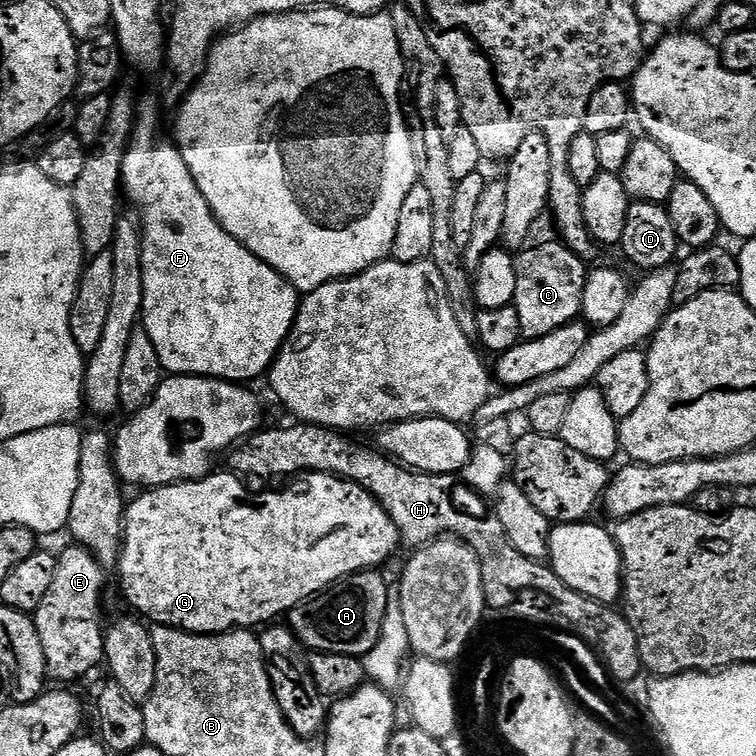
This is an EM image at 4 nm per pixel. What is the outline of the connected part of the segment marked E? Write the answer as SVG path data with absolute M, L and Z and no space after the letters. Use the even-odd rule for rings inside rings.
M73 543L64 553L56 556L54 583L46 590L46 598L36 608L34 619L38 638L42 638L42 654L46 654L46 666L49 677L56 680L80 680L87 672L92 672L102 664L102 649L106 623L100 617L100 599L104 596L104 576L106 569L100 565L98 558L88 548Z

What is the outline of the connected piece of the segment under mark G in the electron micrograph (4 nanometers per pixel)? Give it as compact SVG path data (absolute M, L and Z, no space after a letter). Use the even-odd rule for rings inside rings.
M227 470L213 471L211 474L203 476L200 480L182 480L178 484L163 484L160 488L149 488L139 493L140 497L136 501L127 505L124 513L124 543L120 546L120 562L118 565L118 573L120 572L120 584L124 587L124 596L137 608L135 611L139 613L145 621L151 622L156 626L165 628L181 628L184 632L198 632L201 634L215 634L218 632L230 632L233 630L252 630L255 624L259 626L267 625L269 622L275 621L277 618L283 617L292 611L297 604L301 604L304 600L309 600L311 596L317 596L319 592L323 592L325 588L332 587L340 580L344 580L347 576L353 576L355 572L367 572L369 570L379 569L380 564L384 564L396 552L396 547L401 547L402 541L400 532L394 526L394 522L390 518L390 514L386 514L386 510L373 498L372 493L366 491L362 486L358 486L352 480L343 480L340 476L332 476L329 472L305 472L293 479L289 488L284 488L281 492L251 492L244 484L245 481L239 475L233 474Z

